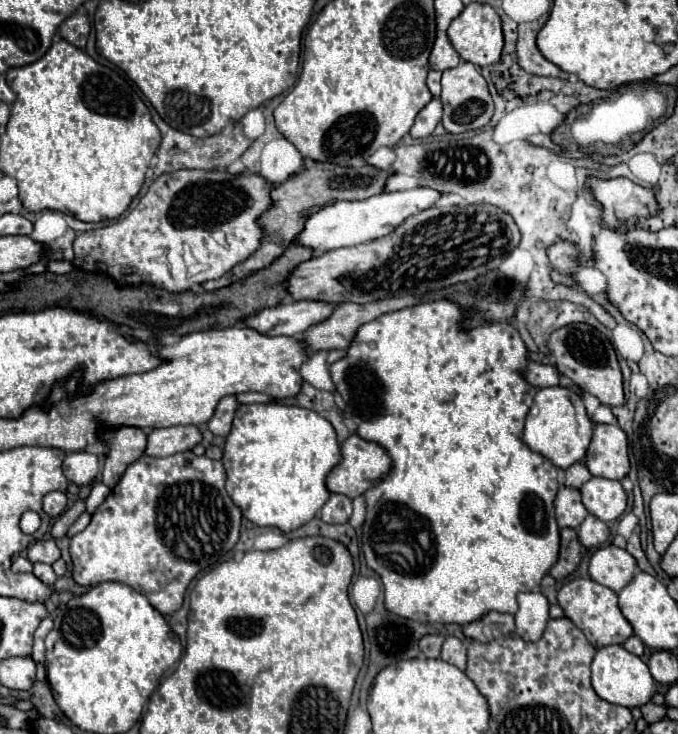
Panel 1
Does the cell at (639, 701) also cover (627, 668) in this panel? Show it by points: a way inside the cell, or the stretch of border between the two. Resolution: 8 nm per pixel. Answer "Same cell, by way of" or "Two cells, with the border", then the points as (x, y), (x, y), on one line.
Same cell, by way of (630, 682)

